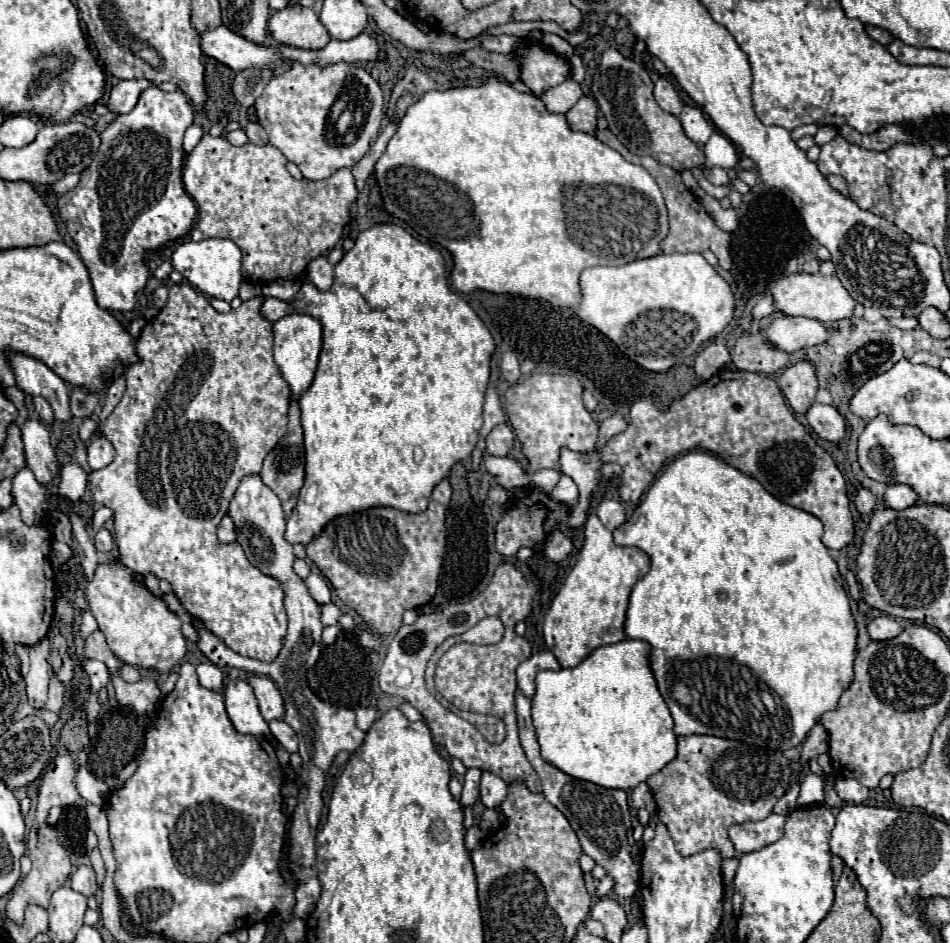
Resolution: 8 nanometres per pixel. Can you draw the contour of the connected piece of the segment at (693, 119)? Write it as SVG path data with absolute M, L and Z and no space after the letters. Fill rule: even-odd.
M684 107L682 113L680 113L680 121L682 121L682 127L686 131L686 135L698 145L702 147L708 137L714 133L714 127L710 125L710 121L704 117L702 109L698 107Z

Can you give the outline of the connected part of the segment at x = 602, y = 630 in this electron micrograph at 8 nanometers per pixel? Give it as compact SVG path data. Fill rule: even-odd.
M596 515L586 521L586 539L578 561L544 617L544 641L562 667L576 667L594 649L626 639L624 619L634 583L650 571L648 555L638 547L618 547Z

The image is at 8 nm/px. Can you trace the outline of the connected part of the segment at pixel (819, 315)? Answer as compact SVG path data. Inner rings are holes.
M824 261L820 265L820 271L814 275L808 273L794 273L794 275L782 275L776 279L768 289L776 301L776 307L784 315L800 315L808 319L816 319L822 323L832 323L840 319L850 319L854 313L856 301L850 297L850 293L844 289L840 279L836 277L836 269L832 261Z

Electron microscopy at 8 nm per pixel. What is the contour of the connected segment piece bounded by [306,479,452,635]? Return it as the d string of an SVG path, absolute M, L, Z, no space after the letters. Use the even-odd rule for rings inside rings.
M442 479L432 495L424 513L406 513L392 507L372 507L362 513L348 513L332 519L314 541L306 545L308 559L324 573L332 583L338 597L352 607L366 625L378 635L394 635L402 627L402 615L406 609L426 605L438 587L438 575L442 569L442 557L446 547L446 507L450 503L450 483Z

